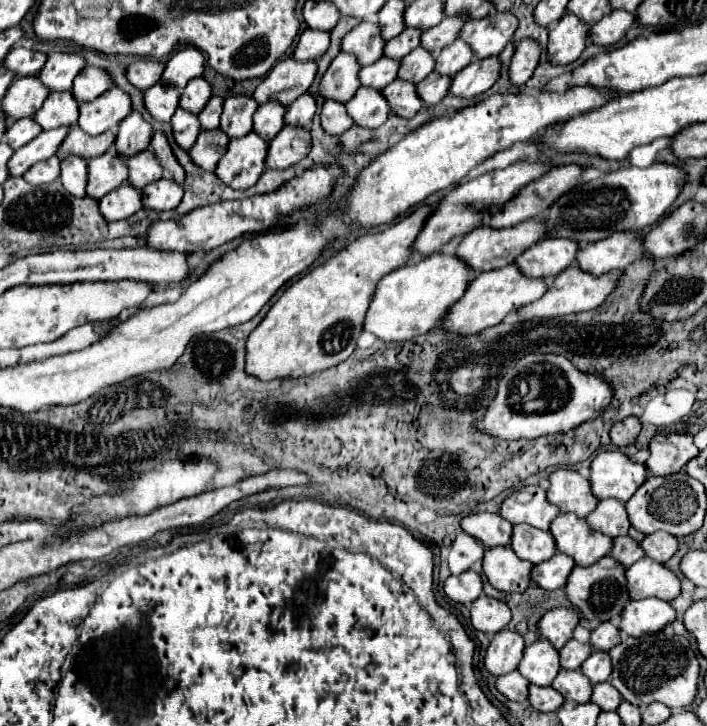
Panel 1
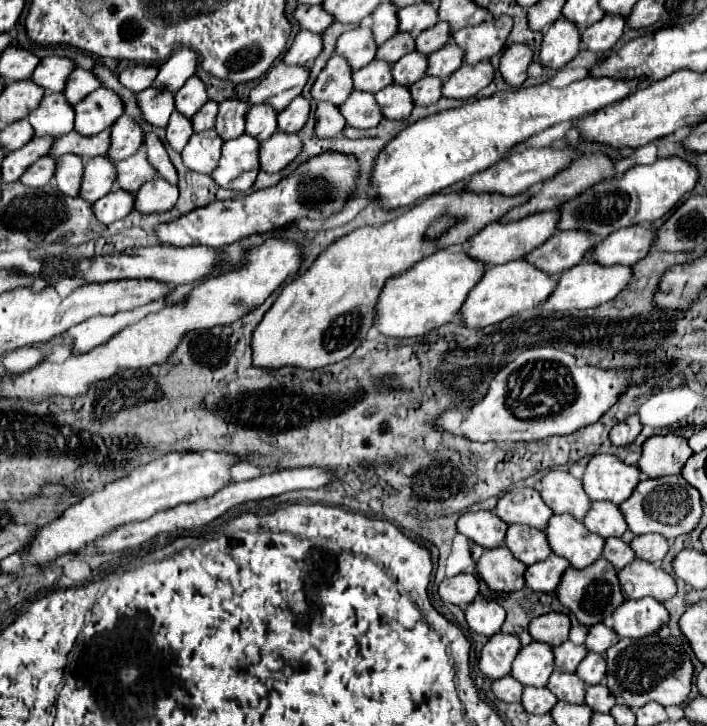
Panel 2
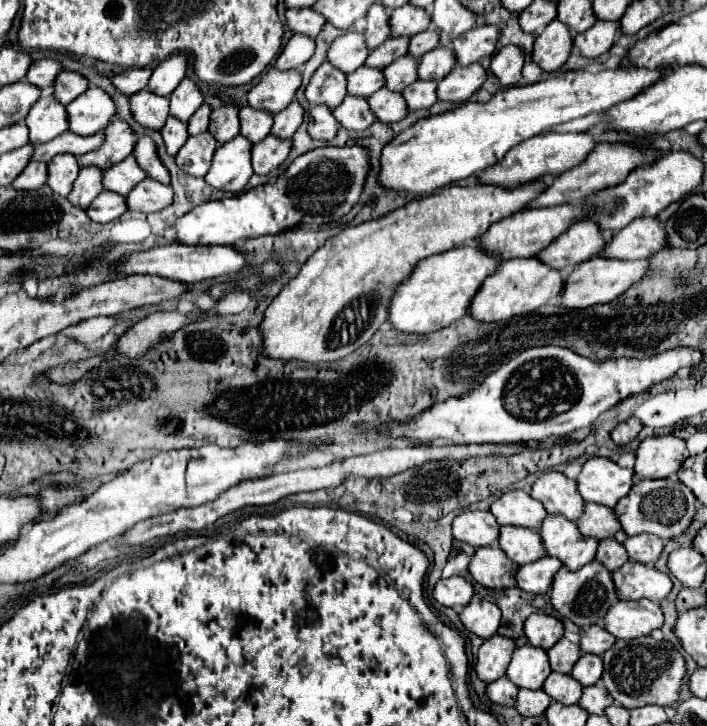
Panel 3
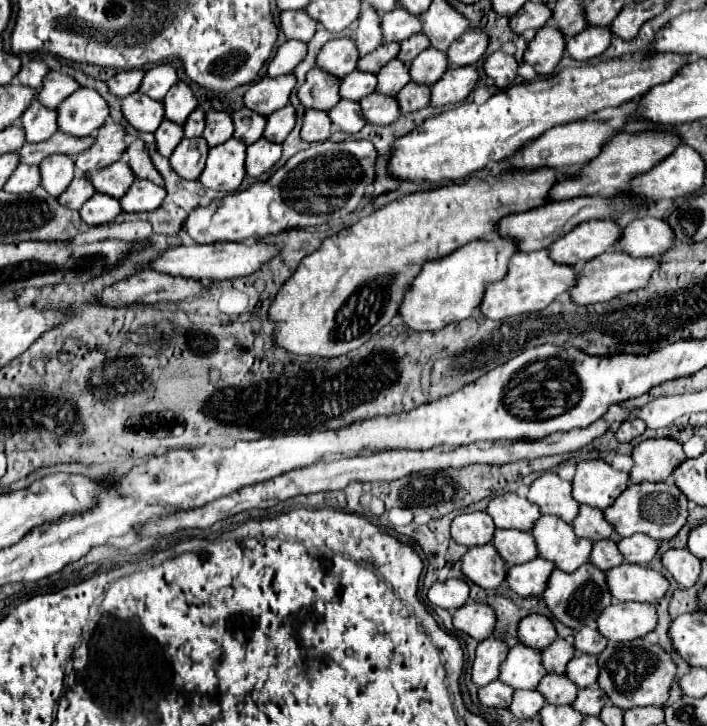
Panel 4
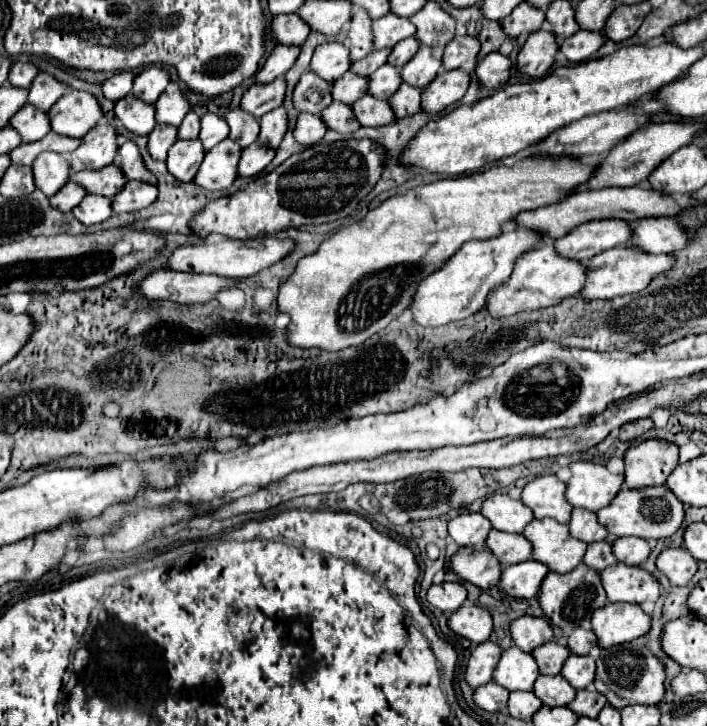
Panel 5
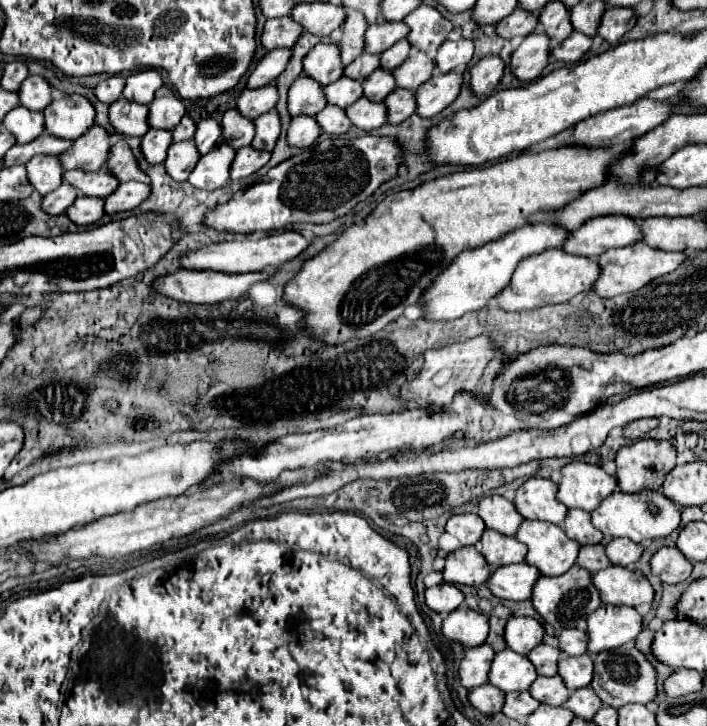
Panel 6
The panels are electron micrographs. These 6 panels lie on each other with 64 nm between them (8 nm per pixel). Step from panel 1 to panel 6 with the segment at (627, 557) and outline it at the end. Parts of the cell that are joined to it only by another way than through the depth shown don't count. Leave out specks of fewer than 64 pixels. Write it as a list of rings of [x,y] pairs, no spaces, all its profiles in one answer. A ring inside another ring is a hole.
[[[594,544],[594,546],[582,546],[576,558],[576,564],[580,568],[586,568],[588,572],[598,572],[602,568],[608,568],[608,558],[604,556],[604,546],[602,544]]]

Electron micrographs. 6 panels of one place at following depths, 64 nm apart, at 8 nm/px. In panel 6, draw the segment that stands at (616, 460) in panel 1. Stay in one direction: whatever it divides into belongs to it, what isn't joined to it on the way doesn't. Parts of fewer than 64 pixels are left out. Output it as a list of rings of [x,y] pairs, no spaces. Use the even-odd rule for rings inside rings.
[[[570,462],[560,472],[562,478],[558,482],[556,500],[566,508],[592,512],[600,504],[600,500],[616,490],[616,478],[606,474],[596,464]]]

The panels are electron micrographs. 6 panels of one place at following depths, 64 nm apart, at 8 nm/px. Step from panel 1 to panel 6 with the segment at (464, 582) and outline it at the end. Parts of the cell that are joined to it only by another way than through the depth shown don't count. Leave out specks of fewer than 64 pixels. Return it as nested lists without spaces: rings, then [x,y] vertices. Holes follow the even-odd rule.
[[[442,582],[434,588],[428,588],[426,594],[424,594],[424,600],[426,600],[426,606],[434,612],[438,612],[440,616],[446,616],[450,614],[452,610],[456,610],[462,600],[464,600],[464,594],[454,586],[454,584],[448,584],[448,582]]]

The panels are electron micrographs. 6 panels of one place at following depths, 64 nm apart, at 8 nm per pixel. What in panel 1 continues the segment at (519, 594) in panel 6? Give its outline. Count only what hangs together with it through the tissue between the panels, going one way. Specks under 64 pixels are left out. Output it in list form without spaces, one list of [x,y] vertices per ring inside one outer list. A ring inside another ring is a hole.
[[[558,552],[550,560],[536,564],[530,572],[530,580],[532,580],[532,584],[536,584],[544,590],[558,590],[558,588],[564,588],[572,566],[576,566],[576,564],[572,564],[572,558]]]

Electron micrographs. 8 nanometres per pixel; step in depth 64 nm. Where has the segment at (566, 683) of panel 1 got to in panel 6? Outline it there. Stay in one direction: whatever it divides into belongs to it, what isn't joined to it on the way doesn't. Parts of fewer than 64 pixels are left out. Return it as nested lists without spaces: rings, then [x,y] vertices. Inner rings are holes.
[[[538,676],[532,682],[532,686],[528,688],[528,692],[532,698],[536,698],[538,702],[548,704],[548,706],[562,706],[564,700],[568,700],[568,696],[570,696],[570,692],[564,686],[564,682],[560,680],[560,676],[554,676],[554,678]]]

